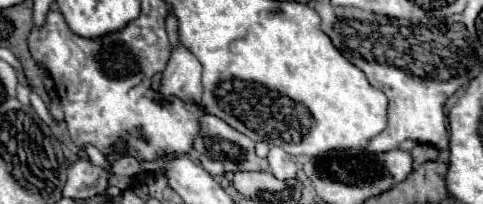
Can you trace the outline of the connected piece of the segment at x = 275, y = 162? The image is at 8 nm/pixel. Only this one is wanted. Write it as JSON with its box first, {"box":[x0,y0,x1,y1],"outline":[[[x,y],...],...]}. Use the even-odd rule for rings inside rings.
{"box":[267,145,297,179],"outline":[[[271,145],[269,155],[267,155],[267,161],[269,161],[271,173],[273,173],[277,179],[297,177],[297,165],[295,165],[295,161],[293,161],[291,155],[285,153],[281,147]]]}

